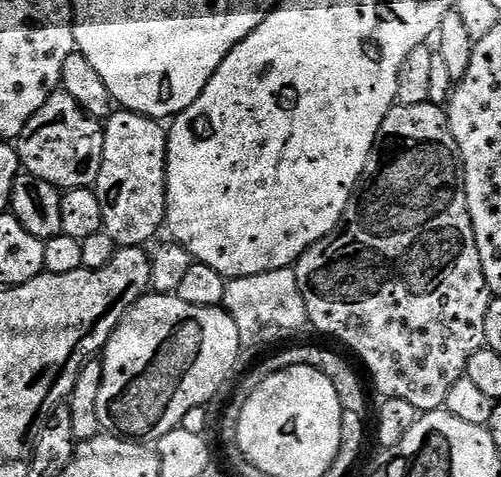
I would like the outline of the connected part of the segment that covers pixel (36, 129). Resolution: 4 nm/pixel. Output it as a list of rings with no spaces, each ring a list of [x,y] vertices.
[[[62,89],[54,91],[33,113],[29,125],[20,133],[17,140],[17,150],[19,152],[19,162],[22,170],[33,177],[41,177],[41,181],[49,181],[54,187],[60,189],[70,189],[72,187],[94,188],[97,177],[101,173],[101,157],[103,156],[103,129],[104,124],[98,119],[91,118],[65,93]]]

